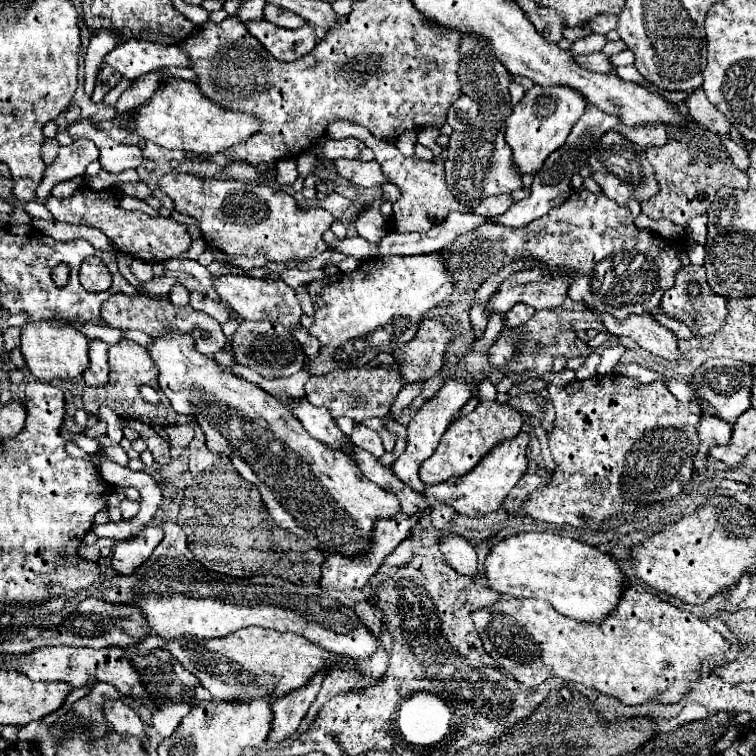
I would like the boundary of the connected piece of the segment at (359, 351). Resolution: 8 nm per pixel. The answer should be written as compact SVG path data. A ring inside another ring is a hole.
M446 252L360 260L354 272L346 272L340 280L324 286L320 290L324 306L316 310L316 320L310 328L310 334L320 342L320 350L314 358L304 358L310 376L324 376L342 366L364 366L384 348L410 342L416 336L422 316L452 294L456 286L444 254ZM376 330L384 330L390 336L388 346L382 348L372 340Z

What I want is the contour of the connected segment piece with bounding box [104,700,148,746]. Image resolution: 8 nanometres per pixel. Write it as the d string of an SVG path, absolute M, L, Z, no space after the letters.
M108 700L104 706L104 714L106 714L108 724L112 726L112 732L136 736L138 740L142 740L144 746L148 746L148 736L144 734L140 716L122 700Z

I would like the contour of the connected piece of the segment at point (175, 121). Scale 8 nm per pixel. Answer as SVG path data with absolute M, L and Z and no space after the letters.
M168 80L156 90L156 94L144 102L142 110L136 114L124 112L116 116L116 122L124 128L136 132L144 140L152 140L158 146L170 150L184 150L194 154L218 154L244 140L248 140L258 128L260 120L246 112L224 110L216 102L208 100L194 82Z

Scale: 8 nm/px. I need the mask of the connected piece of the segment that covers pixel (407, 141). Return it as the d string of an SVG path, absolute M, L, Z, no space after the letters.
M408 131L398 137L395 145L405 157L411 157L414 155L415 143L417 143L416 132Z

